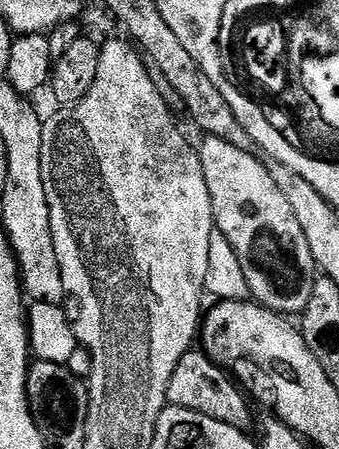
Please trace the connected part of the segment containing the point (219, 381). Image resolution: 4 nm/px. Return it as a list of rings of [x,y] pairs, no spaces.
[[[199,349],[187,351],[185,357],[177,361],[173,375],[167,382],[167,401],[172,407],[189,409],[193,413],[213,417],[213,421],[221,421],[225,425],[240,429],[246,428],[246,423],[251,419],[250,413],[247,412],[248,400],[236,387],[232,376]]]

